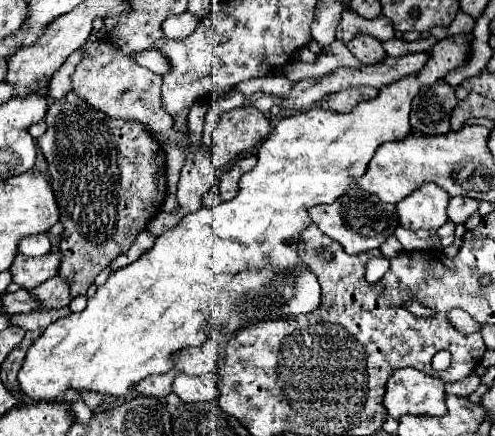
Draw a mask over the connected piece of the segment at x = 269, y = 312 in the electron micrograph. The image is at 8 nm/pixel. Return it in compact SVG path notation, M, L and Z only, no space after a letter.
M454 34L454 36L446 36L442 40L438 40L430 50L428 50L428 60L424 64L424 68L416 74L410 74L398 82L392 82L384 88L378 90L378 96L372 98L372 100L362 100L352 112L348 114L340 114L340 112L334 112L334 110L328 110L328 108L310 108L306 112L298 112L294 116L288 116L288 118L280 118L274 126L274 132L266 138L266 142L258 148L258 164L248 172L244 174L244 178L240 178L240 190L238 190L238 196L232 200L232 202L222 202L218 208L206 208L202 206L196 214L186 214L174 228L166 230L162 236L156 238L154 246L150 250L146 250L136 262L128 264L126 268L122 268L120 272L114 272L106 282L104 286L100 286L94 294L94 298L88 300L88 306L84 308L84 312L78 312L78 314L70 314L66 318L60 318L56 320L54 324L50 324L44 334L28 348L26 352L26 358L24 358L24 364L18 372L18 392L28 396L32 402L60 402L62 396L68 392L68 390L74 390L78 394L82 392L100 392L100 394L108 394L108 396L114 396L114 398L124 398L130 394L132 386L136 382L140 382L142 378L150 376L150 374L162 374L162 372L168 372L172 368L172 356L178 354L180 350L184 348L190 348L190 346L202 346L206 342L206 338L210 336L210 330L212 330L212 324L210 324L210 316L218 314L218 310L224 310L224 334L230 334L234 332L238 326L248 326L248 324L254 324L254 322L260 322L268 316L286 316L286 314L308 314L312 310L316 310L316 306L320 306L320 284L316 280L316 276L300 262L300 258L296 258L296 242L298 242L298 236L304 228L308 228L312 224L312 218L308 214L308 208L316 206L316 204L332 204L336 202L348 188L350 188L350 178L352 176L362 176L368 168L368 162L372 160L374 152L378 146L382 146L384 142L392 142L392 140L402 140L406 138L406 134L410 134L412 126L410 126L410 108L412 108L412 98L420 94L420 90L424 88L432 88L438 80L442 80L448 72L464 66L468 60L470 60L470 54L472 54L472 40L474 36L472 34Z

